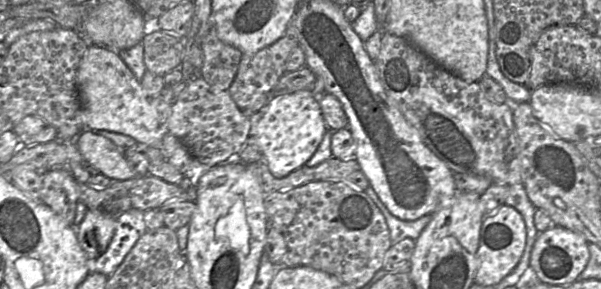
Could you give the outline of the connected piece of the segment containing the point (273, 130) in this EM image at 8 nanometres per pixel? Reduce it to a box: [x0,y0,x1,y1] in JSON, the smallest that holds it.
[250,90,327,178]

